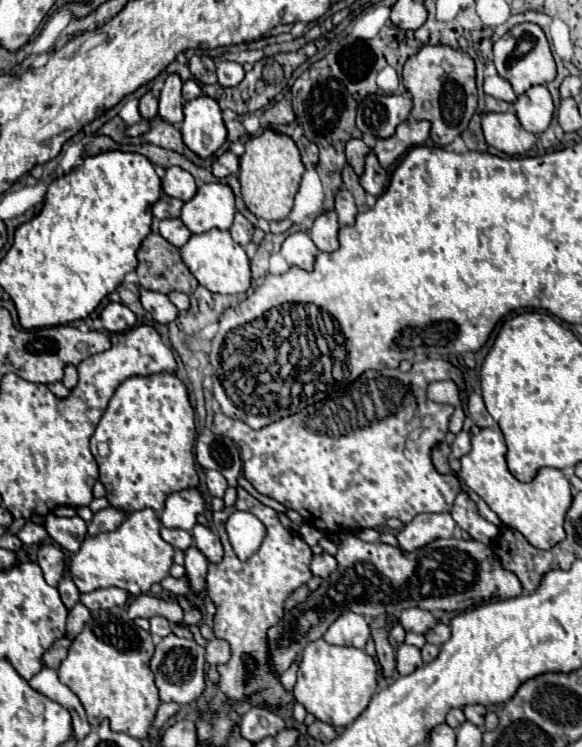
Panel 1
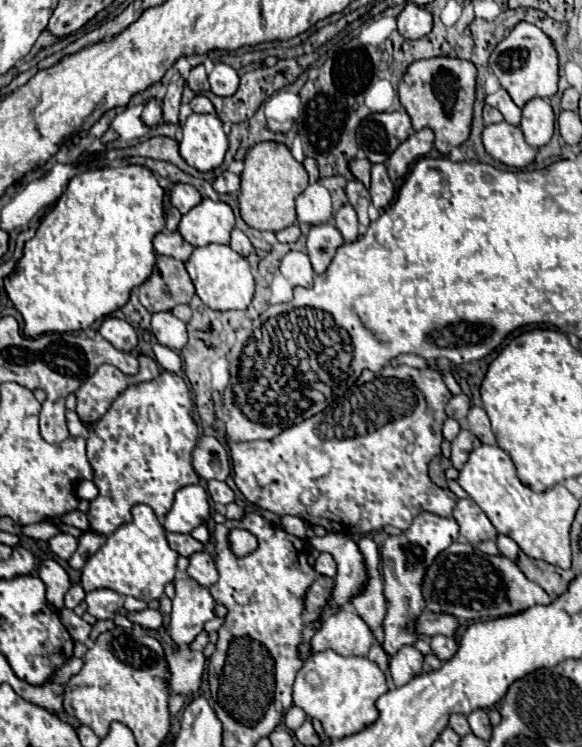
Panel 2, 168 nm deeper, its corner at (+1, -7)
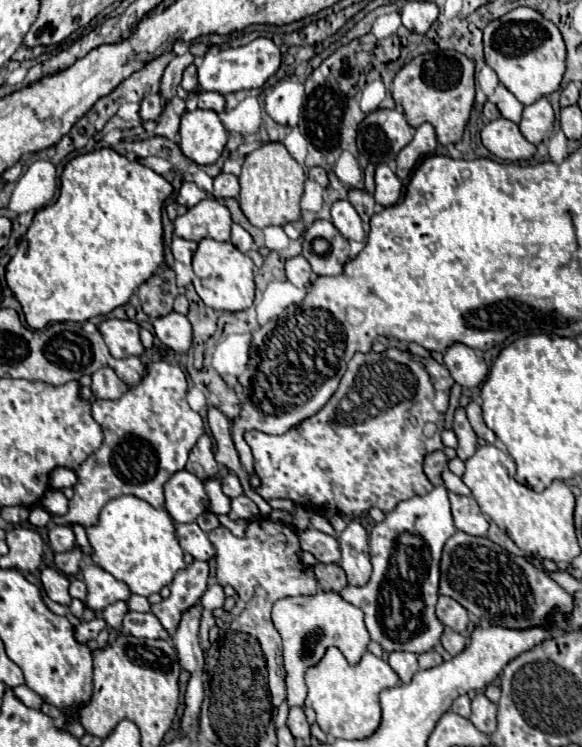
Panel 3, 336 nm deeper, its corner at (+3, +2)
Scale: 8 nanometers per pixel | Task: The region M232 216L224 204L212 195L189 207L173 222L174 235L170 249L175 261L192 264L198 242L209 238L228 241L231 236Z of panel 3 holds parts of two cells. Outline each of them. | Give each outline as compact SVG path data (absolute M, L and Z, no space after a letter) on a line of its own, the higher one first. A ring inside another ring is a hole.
M212 195L189 207L184 215L173 222L174 234L182 239L200 242L209 238L228 241L231 236L232 216L224 204Z
M176 234L173 235L170 249L172 249L171 252L175 261L184 263L184 265L192 264L196 248L198 248L198 242L182 239L182 237L178 237Z

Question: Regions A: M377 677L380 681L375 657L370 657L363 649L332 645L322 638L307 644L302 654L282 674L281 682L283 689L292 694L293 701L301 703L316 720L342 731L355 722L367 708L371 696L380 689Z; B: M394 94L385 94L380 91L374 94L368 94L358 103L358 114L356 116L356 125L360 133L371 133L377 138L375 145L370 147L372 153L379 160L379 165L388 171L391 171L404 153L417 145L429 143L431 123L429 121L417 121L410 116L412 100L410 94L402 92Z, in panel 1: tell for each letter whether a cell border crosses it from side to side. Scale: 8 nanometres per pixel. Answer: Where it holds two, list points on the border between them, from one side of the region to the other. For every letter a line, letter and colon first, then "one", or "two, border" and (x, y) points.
A: two, border (300, 656), (296, 675), (292, 693)
B: two, border (410, 117), (407, 117), (388, 136), (379, 136), (377, 138)

